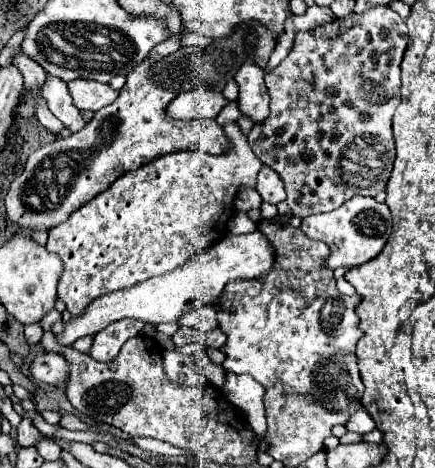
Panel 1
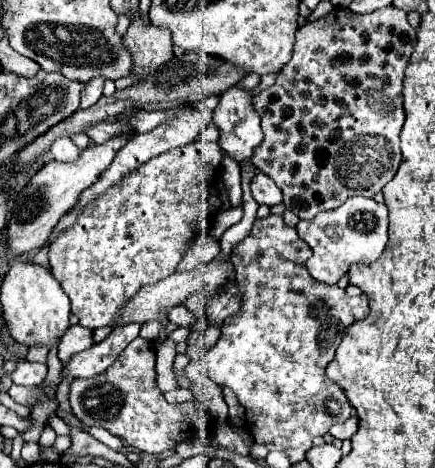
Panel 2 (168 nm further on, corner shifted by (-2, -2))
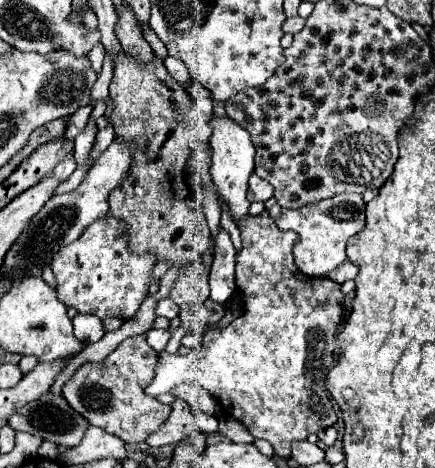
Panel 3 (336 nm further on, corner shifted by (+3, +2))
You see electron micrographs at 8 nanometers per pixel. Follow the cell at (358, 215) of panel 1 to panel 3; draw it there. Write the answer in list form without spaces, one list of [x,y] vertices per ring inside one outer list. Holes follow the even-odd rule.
[[[344,192],[302,208],[282,208],[280,216],[276,218],[276,226],[280,230],[292,230],[298,234],[292,250],[298,270],[310,278],[322,278],[346,260],[346,242],[350,236],[360,232],[360,228],[364,228],[364,212],[366,202],[362,196]]]

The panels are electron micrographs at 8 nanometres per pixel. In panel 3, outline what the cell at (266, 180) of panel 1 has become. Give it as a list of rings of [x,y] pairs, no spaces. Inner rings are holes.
[[[252,174],[248,182],[248,200],[266,202],[268,198],[272,198],[272,186],[266,180],[260,180],[256,174]]]

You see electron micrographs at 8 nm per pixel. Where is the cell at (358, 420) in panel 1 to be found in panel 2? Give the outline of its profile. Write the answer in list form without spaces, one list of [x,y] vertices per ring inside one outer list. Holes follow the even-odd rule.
[[[353,416],[353,418],[349,418],[349,420],[341,422],[341,424],[335,424],[329,432],[331,432],[335,438],[339,438],[339,440],[347,440],[347,438],[351,438],[351,436],[357,432],[357,428],[359,428],[359,418]]]

